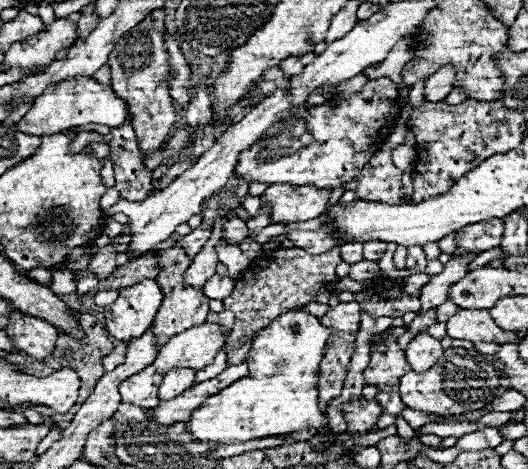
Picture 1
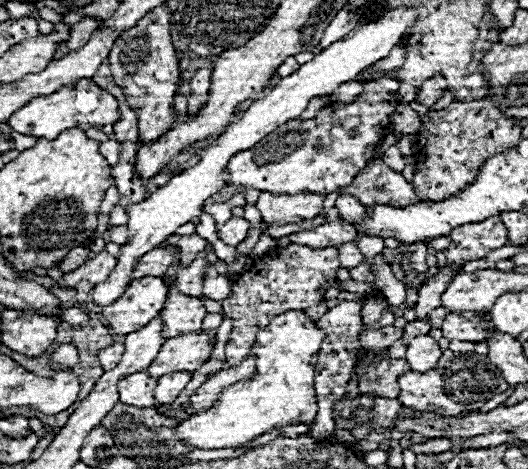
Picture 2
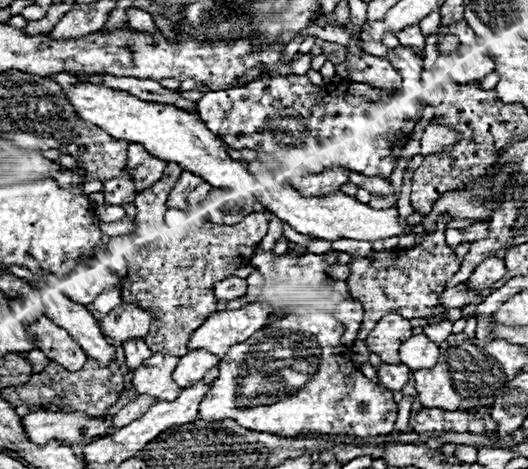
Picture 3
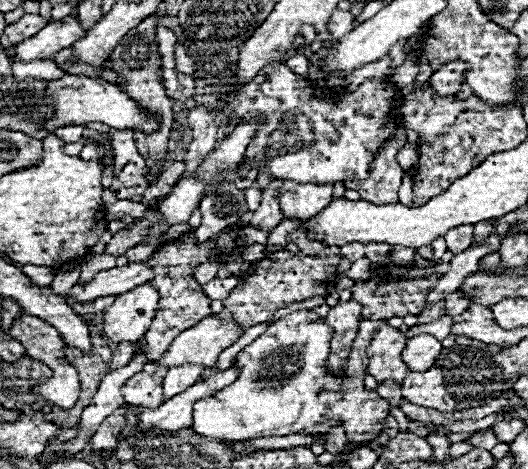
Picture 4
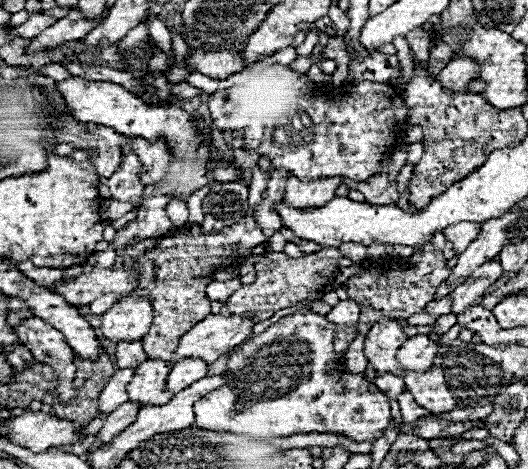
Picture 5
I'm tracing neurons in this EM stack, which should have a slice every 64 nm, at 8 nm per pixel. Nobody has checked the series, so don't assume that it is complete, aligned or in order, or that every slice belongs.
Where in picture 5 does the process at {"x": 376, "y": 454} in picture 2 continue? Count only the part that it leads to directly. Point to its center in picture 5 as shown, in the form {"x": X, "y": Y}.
{"x": 357, "y": 462}

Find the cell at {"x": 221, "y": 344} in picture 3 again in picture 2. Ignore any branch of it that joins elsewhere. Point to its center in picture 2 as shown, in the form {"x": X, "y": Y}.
{"x": 188, "y": 352}

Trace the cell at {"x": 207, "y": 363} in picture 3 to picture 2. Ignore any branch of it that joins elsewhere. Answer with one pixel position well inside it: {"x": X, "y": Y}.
{"x": 171, "y": 386}

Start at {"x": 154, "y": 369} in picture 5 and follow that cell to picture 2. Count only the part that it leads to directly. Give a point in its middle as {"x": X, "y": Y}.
{"x": 138, "y": 390}

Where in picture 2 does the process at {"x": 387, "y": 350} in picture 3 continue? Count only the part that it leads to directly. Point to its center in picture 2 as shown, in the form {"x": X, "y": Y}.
{"x": 381, "y": 380}

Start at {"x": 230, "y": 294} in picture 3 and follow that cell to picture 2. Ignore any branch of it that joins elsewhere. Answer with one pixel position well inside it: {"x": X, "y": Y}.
{"x": 217, "y": 287}

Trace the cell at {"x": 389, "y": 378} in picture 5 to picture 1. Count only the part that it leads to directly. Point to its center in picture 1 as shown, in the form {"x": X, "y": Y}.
{"x": 391, "y": 401}

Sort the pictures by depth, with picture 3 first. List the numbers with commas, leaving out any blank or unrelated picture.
3, 5, 4, 1, 2

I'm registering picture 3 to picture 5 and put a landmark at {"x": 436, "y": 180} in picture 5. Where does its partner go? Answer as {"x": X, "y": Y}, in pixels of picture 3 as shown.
{"x": 440, "y": 177}

